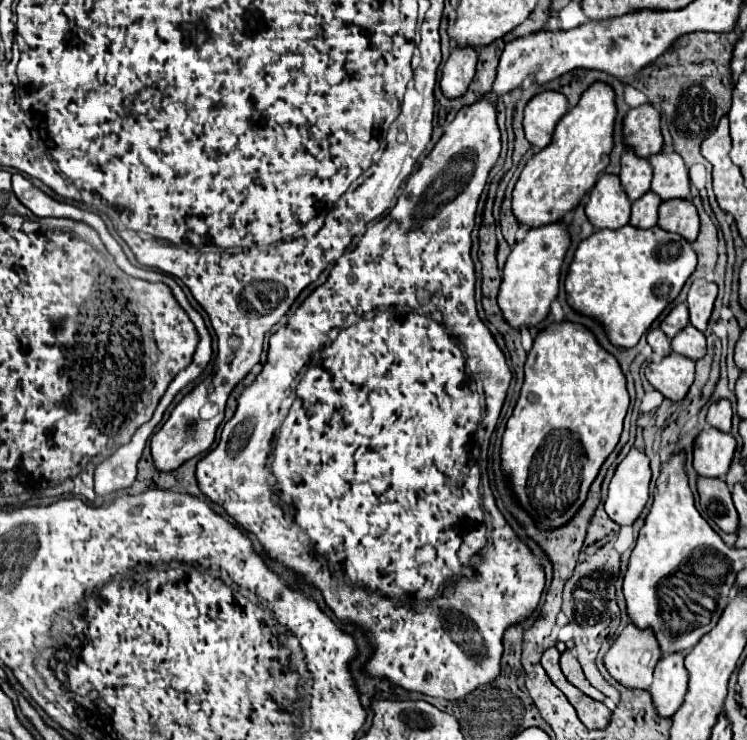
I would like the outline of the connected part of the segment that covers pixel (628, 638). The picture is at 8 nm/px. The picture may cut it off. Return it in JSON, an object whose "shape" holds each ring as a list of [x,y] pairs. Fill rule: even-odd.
{"shape":[[[626,625],[614,645],[604,657],[604,665],[614,679],[626,687],[648,689],[652,683],[652,671],[660,659],[660,647],[654,631]]]}

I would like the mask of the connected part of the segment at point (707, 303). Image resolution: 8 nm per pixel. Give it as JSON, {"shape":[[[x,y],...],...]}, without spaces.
{"shape":[[[696,279],[692,283],[688,291],[688,309],[690,309],[690,323],[698,331],[706,331],[716,295],[718,295],[716,283],[708,283],[706,279]]]}

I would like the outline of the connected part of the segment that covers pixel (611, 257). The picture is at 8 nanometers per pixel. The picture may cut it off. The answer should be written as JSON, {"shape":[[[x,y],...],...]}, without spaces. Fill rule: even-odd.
{"shape":[[[624,225],[620,229],[600,229],[588,239],[584,239],[574,253],[574,261],[566,277],[568,301],[576,311],[600,319],[614,345],[634,347],[652,325],[652,321],[668,307],[668,303],[678,297],[688,277],[694,273],[696,263],[698,255],[692,243],[678,233],[664,231],[658,225],[650,229],[638,229],[634,225]]]}

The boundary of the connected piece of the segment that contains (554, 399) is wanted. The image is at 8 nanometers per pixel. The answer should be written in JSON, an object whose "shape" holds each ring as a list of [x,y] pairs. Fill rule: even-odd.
{"shape":[[[572,321],[552,323],[536,335],[524,365],[524,375],[526,379],[520,399],[502,437],[502,467],[510,477],[520,505],[536,519],[542,529],[552,529],[570,521],[570,517],[574,517],[586,499],[586,493],[604,459],[620,441],[630,397],[626,389],[626,377],[616,357],[598,343],[588,327],[576,325]]]}

